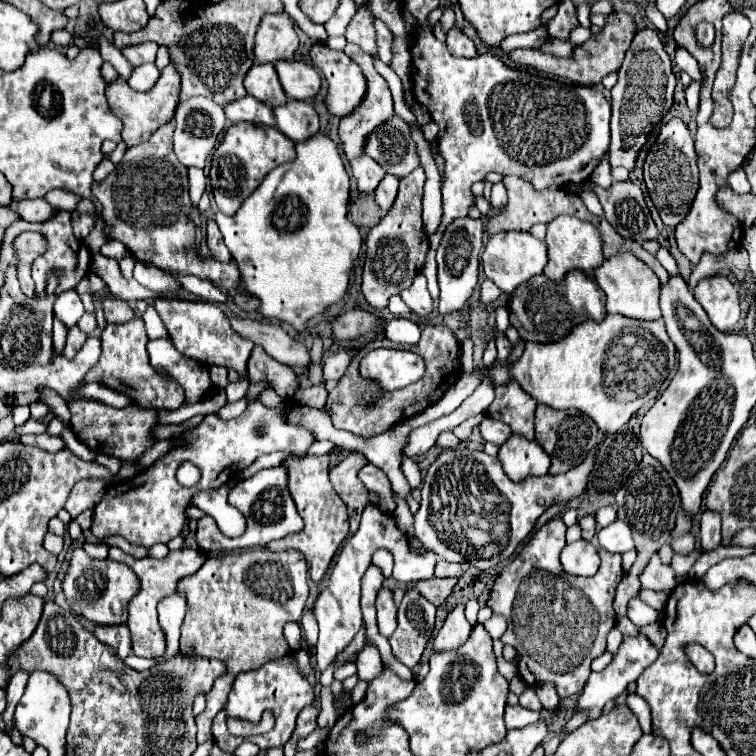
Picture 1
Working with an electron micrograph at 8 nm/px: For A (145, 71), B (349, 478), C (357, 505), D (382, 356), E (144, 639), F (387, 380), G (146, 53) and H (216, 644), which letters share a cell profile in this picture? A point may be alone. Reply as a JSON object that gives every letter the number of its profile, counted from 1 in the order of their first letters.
{"A":1,"B":2,"C":2,"D":3,"E":4,"F":3,"G":5,"H":6}

